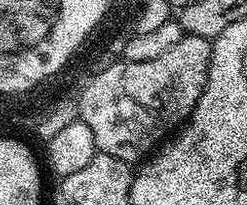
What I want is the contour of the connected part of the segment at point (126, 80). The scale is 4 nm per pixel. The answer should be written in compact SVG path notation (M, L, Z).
M185 34L182 35L178 44L167 49L155 60L139 60L138 62L118 60L110 66L103 67L82 88L81 98L79 97L77 102L79 120L87 124L87 128L91 128L98 151L107 156L115 156L115 160L123 160L130 164L137 164L148 159L162 145L162 142L193 113L194 106L198 103L199 96L205 91L206 81L209 79L211 50L210 39Z

